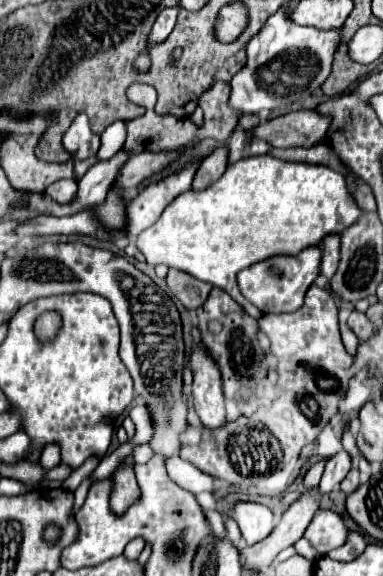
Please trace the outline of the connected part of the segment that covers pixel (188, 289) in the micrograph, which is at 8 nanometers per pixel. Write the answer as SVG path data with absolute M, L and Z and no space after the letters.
M170 270L168 272L168 288L170 292L188 308L188 310L196 310L204 304L204 300L208 298L212 284L204 284L180 270Z

